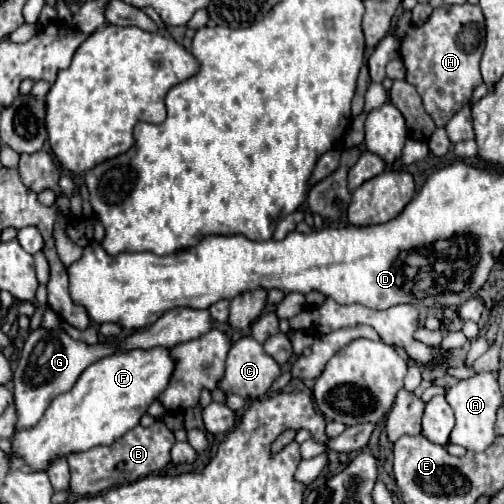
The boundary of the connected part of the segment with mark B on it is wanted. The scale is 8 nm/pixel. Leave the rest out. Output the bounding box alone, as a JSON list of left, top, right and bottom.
[68,421,176,497]

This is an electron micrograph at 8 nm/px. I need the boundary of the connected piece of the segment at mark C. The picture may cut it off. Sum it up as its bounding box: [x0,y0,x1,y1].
[220,337,280,399]

